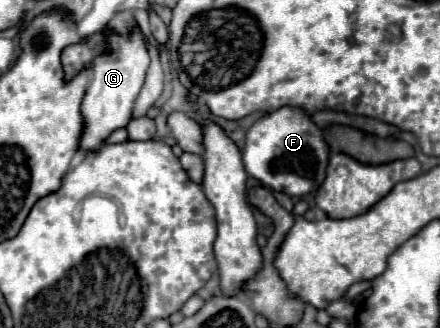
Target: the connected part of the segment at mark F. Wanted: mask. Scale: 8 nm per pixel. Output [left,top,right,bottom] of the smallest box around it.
[242,106,330,196]

